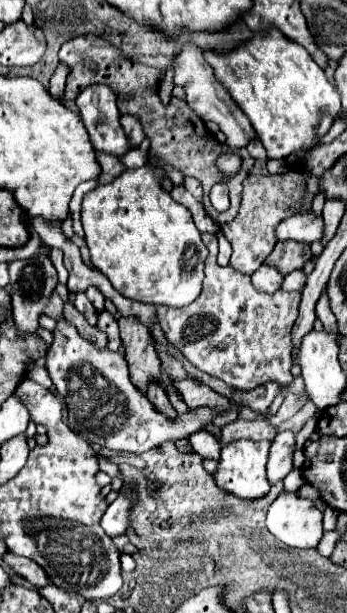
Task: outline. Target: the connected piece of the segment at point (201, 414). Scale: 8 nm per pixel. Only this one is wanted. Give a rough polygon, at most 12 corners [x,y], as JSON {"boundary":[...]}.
{"boundary":[[57,323],[45,367],[69,427],[141,455],[187,439],[223,411],[175,421],[129,379],[123,353]]}

